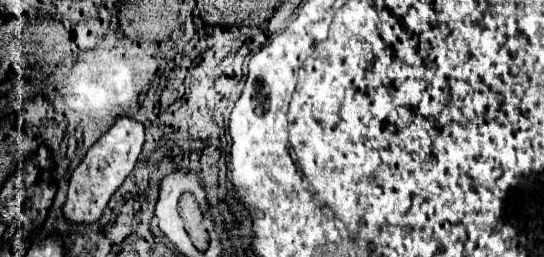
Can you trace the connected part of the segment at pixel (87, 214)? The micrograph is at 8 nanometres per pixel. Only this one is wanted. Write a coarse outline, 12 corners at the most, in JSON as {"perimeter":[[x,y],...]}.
{"perimeter":[[120,118],[70,176],[62,214],[100,220],[132,172],[144,126]]}

